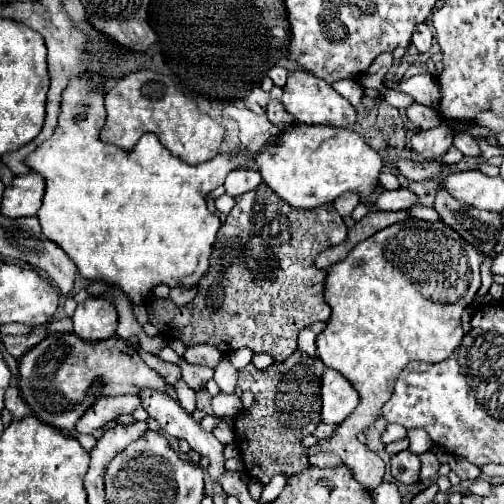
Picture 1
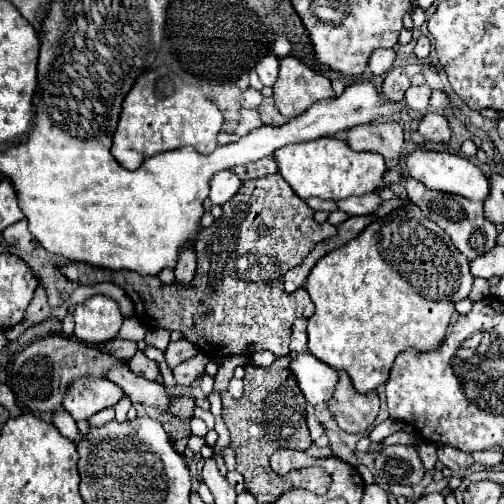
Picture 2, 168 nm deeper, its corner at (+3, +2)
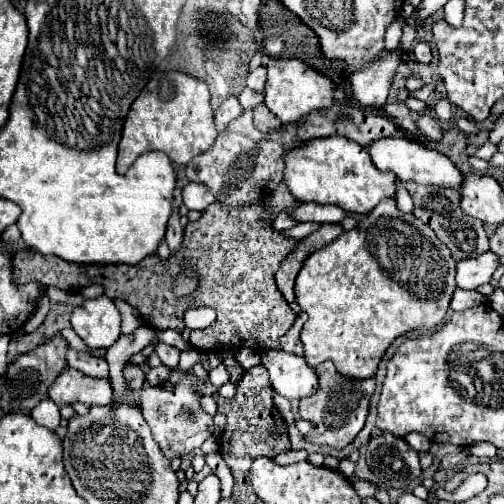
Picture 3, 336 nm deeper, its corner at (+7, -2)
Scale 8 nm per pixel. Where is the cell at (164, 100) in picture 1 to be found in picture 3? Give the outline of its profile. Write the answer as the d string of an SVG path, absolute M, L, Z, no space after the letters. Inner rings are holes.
M179 71L161 73L145 85L127 113L117 153L117 173L125 173L135 159L147 151L163 151L175 161L175 165L183 167L195 155L209 149L215 137L217 127L213 121L213 109L209 105L207 85Z

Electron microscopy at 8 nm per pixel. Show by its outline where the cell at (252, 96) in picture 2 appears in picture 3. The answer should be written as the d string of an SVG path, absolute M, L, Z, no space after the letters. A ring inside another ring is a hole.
M229 97L229 99L223 101L223 103L217 107L217 111L215 111L215 125L217 125L217 129L223 131L223 127L225 127L227 123L231 123L235 117L239 117L241 113L243 113L243 107L241 107L239 99L237 99L237 97Z

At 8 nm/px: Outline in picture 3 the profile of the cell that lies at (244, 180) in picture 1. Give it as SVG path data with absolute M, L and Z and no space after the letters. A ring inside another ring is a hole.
M187 183L183 187L183 203L187 205L187 209L197 209L197 211L205 211L213 201L215 201L215 195L209 191L207 185L203 183Z

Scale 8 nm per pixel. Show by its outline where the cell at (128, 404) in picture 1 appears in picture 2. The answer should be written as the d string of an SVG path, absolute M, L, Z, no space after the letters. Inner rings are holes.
M79 377L69 385L63 407L73 415L75 421L85 421L105 407L113 407L121 397L123 389L101 377Z

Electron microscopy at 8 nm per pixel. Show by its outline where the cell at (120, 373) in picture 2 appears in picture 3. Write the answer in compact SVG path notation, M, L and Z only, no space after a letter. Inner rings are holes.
M67 351L67 363L69 367L89 375L89 377L99 377L99 379L109 379L109 363L105 357L93 357L89 353L77 353L77 351Z

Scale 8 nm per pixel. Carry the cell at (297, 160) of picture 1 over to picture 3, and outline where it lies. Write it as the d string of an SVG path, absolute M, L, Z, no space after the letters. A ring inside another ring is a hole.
M311 139L285 151L285 175L283 183L289 187L291 195L299 201L333 203L347 213L369 213L383 199L395 195L395 177L389 171L379 171L365 147L345 139Z

